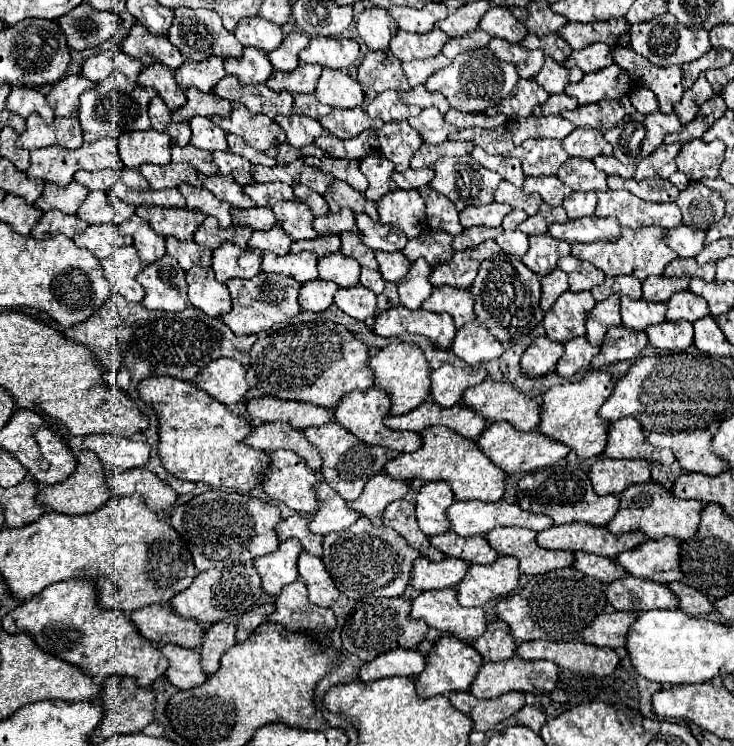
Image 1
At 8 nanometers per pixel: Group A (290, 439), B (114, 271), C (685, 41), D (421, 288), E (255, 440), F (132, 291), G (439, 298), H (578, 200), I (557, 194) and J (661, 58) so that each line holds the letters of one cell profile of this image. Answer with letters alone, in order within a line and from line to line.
A E
B F
C J
D
G
H
I

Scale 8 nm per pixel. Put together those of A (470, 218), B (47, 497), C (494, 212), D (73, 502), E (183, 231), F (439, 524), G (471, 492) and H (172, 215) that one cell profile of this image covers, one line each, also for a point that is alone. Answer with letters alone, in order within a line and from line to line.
A C
B D
E H
F
G

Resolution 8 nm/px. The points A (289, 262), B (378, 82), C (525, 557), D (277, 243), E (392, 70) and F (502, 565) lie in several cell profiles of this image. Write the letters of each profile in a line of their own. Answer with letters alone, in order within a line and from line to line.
A
B E
C
D
F

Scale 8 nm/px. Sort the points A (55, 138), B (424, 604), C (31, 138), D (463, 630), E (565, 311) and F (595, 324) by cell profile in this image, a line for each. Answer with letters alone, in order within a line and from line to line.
A C
B D
E
F

